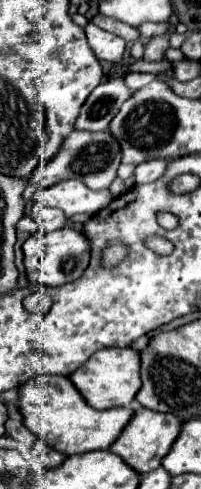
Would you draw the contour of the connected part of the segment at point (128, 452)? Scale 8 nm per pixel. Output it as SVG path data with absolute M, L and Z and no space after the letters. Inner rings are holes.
M138 407L134 411L132 419L128 421L126 429L122 429L118 439L110 445L110 451L120 455L138 473L148 473L148 471L154 471L160 467L160 459L170 451L174 439L178 437L178 431L180 431L180 421L174 415L156 413L156 411Z

